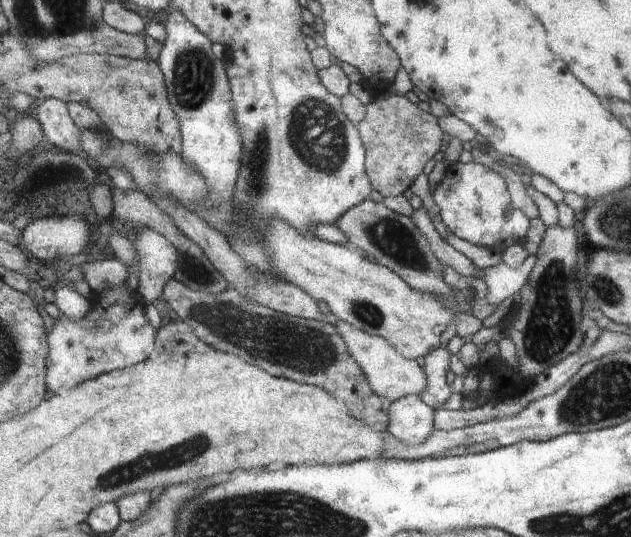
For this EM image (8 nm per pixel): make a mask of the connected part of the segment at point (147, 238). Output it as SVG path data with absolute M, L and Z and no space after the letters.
M152 228L131 234L137 247L140 264L139 297L142 302L151 304L164 298L168 281L179 271L180 254L176 245Z

